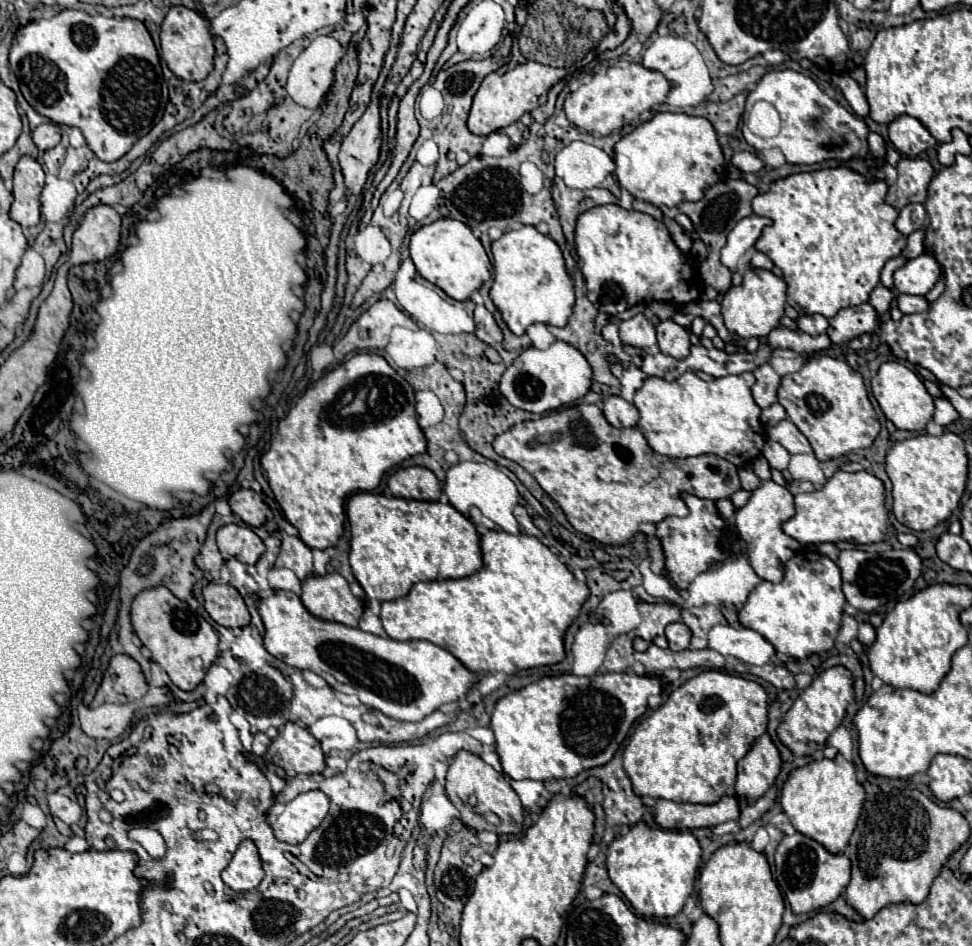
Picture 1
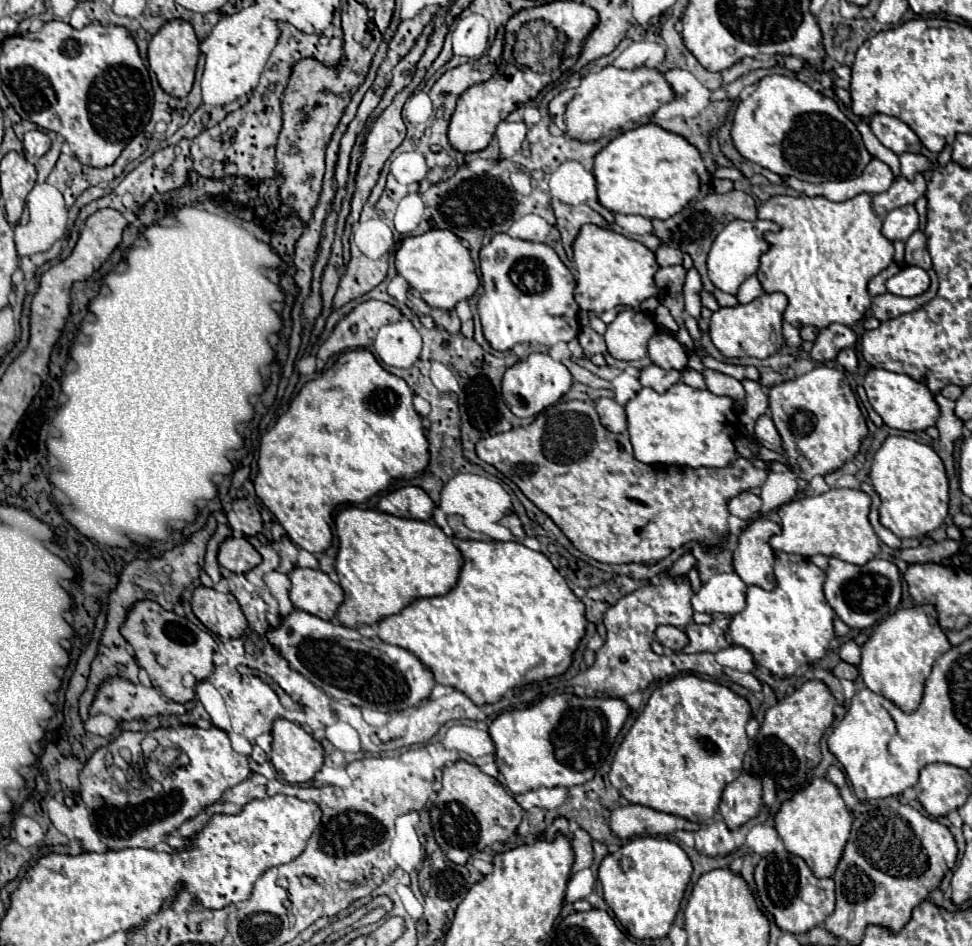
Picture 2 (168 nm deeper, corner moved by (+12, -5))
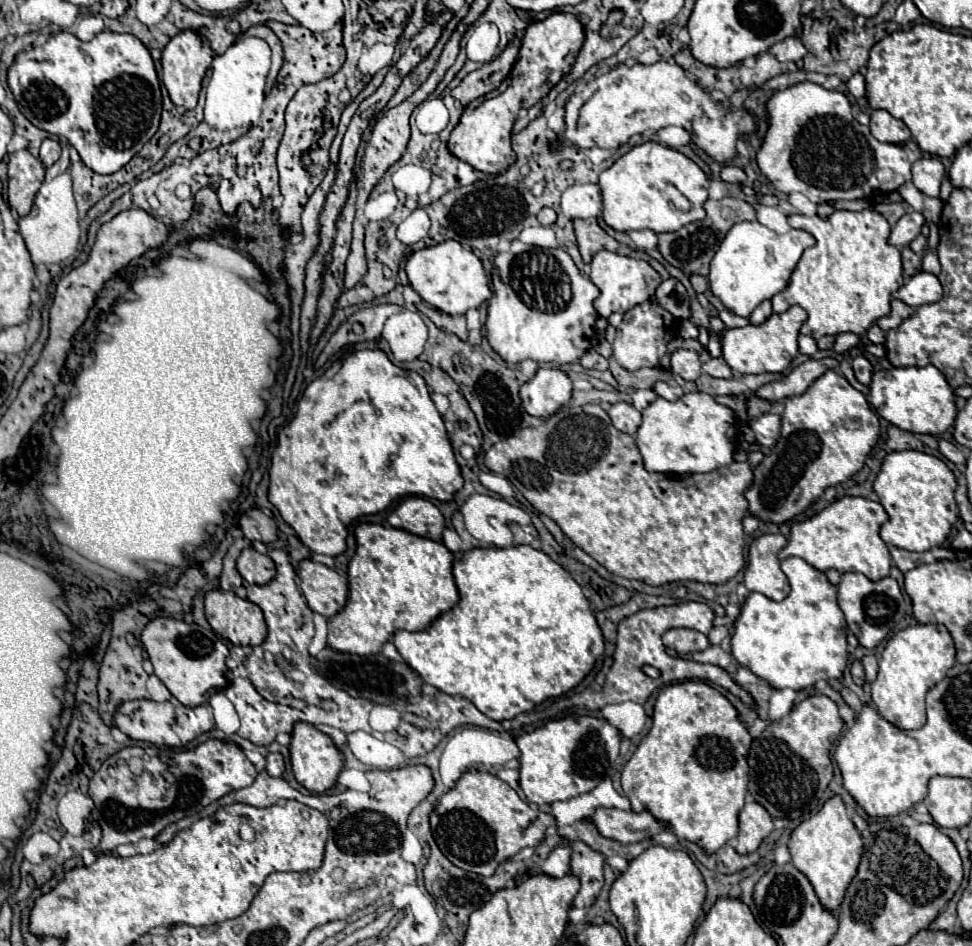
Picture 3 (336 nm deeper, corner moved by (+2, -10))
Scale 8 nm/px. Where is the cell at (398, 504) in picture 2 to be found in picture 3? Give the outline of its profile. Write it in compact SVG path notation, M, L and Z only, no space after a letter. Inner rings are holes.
M408 497L404 499L390 515L388 523L398 529L406 529L414 535L428 537L434 541L442 539L444 517L440 509L426 497Z

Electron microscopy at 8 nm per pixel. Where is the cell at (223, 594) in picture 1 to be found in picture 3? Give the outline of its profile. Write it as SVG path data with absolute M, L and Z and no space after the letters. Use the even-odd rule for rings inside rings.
M208 591L206 593L206 619L216 633L224 639L232 641L234 645L260 645L266 637L266 621L258 605L252 605L248 599L240 599L232 591Z

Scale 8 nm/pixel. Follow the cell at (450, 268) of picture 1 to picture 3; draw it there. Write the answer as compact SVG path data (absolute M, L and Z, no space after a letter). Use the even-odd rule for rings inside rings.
M442 241L434 247L414 251L406 263L406 273L410 285L424 301L448 315L464 315L468 309L480 307L492 295L482 261L458 241Z

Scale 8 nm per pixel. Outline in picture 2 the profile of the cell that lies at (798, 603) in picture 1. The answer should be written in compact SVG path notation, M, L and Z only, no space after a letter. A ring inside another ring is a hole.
M780 550L774 552L774 556L776 556L776 562L774 562L776 588L772 592L766 592L758 586L750 586L746 592L746 608L740 614L732 616L732 622L728 626L728 636L732 644L746 648L754 656L754 662L758 666L768 668L778 678L788 678L796 672L798 666L814 664L826 656L830 640L836 638L834 626L832 626L834 610L828 606L828 600L824 598L824 590L822 590L826 574L818 566L814 566L810 558L780 552Z

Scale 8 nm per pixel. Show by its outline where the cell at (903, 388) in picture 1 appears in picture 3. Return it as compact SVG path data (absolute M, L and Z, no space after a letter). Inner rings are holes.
M906 367L906 369L886 369L872 375L868 401L876 409L880 417L890 421L892 425L910 431L910 433L928 433L942 435L954 425L956 419L956 403L954 391L946 383L944 375L934 367Z

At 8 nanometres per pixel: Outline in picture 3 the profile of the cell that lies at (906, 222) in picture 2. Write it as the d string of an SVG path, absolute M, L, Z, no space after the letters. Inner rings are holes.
M916 211L914 213L906 213L892 227L892 233L890 233L888 243L894 245L894 247L906 247L914 237L920 235L920 229L922 229L924 223L926 223L926 219L924 219L922 213L916 213Z

